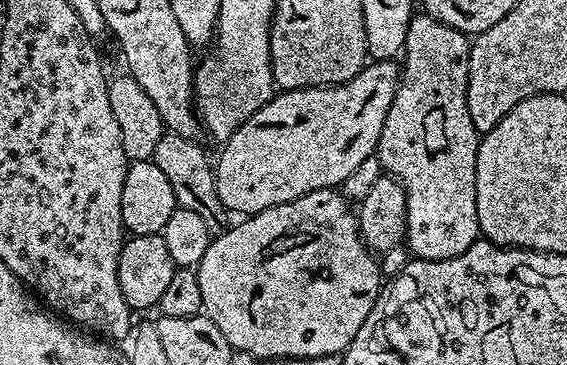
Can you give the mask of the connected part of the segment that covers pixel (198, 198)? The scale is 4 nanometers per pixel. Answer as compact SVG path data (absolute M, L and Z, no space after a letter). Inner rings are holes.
M164 133L156 145L152 162L164 172L164 177L168 177L168 185L172 185L172 193L176 197L178 206L192 209L192 213L197 213L204 220L204 225L208 225L208 233L211 237L223 235L230 228L232 215L226 210L216 193L212 159L206 156L198 141Z

